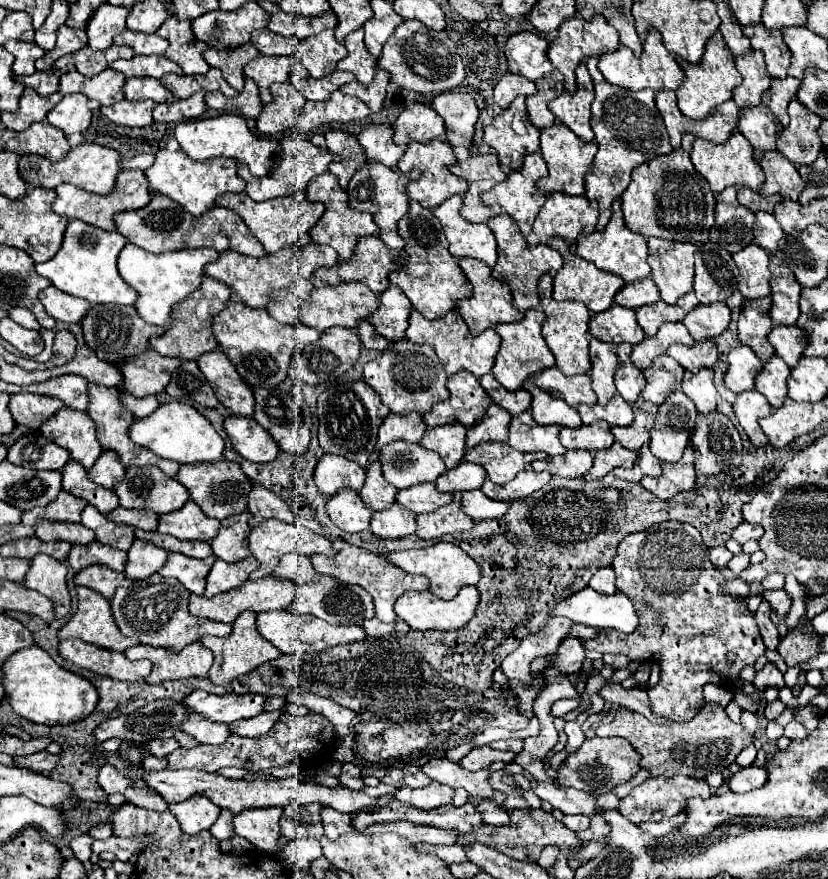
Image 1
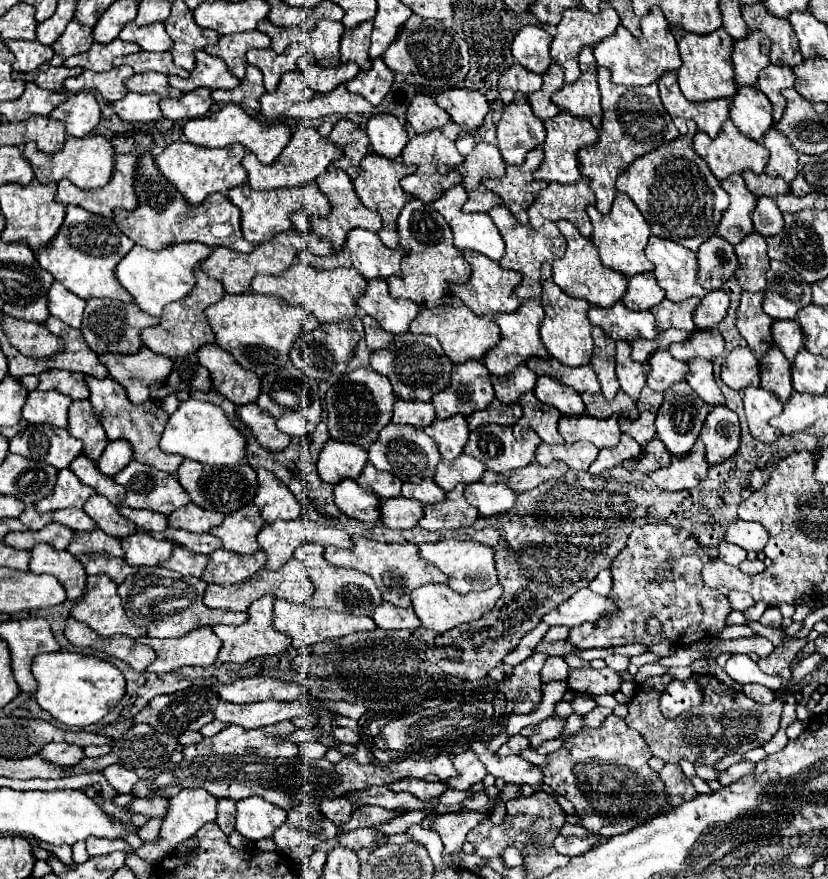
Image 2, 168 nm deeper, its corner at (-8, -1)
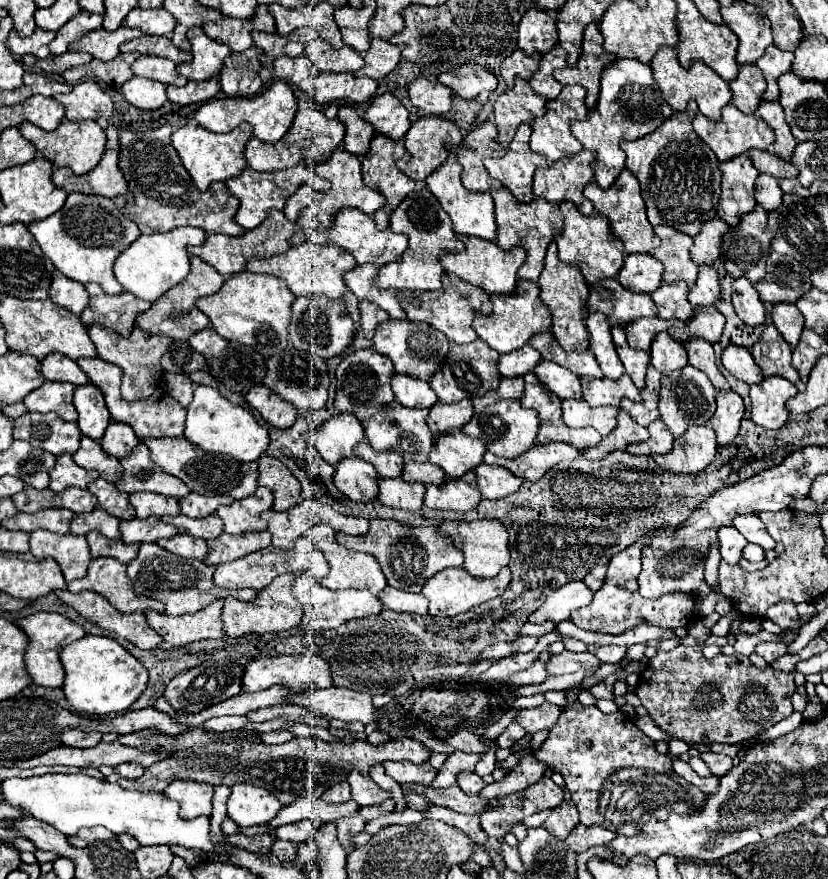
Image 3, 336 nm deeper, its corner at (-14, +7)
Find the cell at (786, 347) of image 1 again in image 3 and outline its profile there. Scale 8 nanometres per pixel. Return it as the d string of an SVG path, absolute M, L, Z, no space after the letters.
M776 304L772 310L772 322L790 346L798 344L804 324L802 324L802 312L798 312L798 308L794 304L792 306L790 304Z

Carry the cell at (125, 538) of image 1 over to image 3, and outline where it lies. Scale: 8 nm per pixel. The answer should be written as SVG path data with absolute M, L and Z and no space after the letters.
M98 478L98 480L94 480L94 484L90 484L88 490L98 498L98 504L110 516L116 516L118 520L132 520L134 518L134 508L128 502L128 494L116 490L114 484Z

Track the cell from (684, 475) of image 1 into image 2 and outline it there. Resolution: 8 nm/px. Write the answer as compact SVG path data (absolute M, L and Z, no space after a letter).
M696 440L692 446L692 452L686 452L684 456L672 456L670 464L650 472L648 476L652 482L662 490L688 490L694 488L700 480L704 480L708 474L708 462L704 456L704 444Z

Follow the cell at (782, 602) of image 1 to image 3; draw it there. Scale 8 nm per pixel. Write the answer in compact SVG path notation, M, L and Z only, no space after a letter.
M764 642L764 644L756 646L756 654L762 656L768 664L772 664L774 660L778 660L786 652L788 652L788 646L784 642Z

